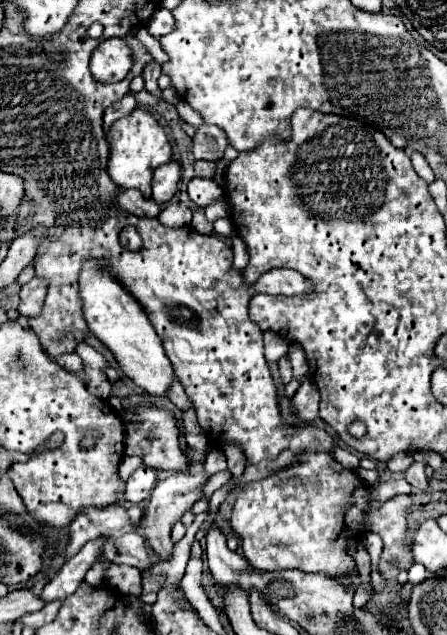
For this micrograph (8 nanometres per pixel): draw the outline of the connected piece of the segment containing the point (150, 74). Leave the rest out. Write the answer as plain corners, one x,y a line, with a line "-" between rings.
154,61
146,63
146,67
144,67
144,71
142,71
142,77
144,77
144,81
146,81
146,89
148,89
152,95
160,97
160,89
158,89
158,85
156,85
156,81
158,81
158,77
160,77
160,65
154,63

